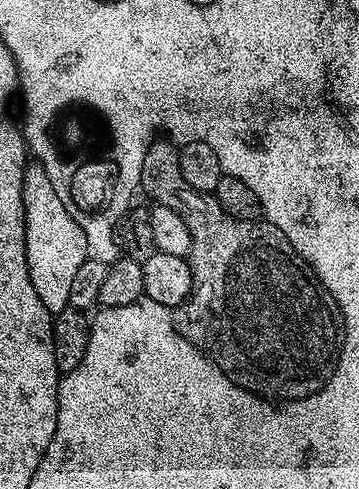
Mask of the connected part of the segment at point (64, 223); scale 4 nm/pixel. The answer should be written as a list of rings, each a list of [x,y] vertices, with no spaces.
[[[33,161],[26,166],[23,205],[27,269],[31,285],[35,285],[35,293],[39,293],[39,301],[43,301],[48,311],[63,311],[69,306],[71,281],[75,278],[75,272],[85,259],[90,258],[87,237],[83,237],[83,229],[79,229],[75,217],[67,213],[63,201],[59,201],[59,193],[55,193],[55,185],[51,185],[51,177],[47,177],[40,162]]]

